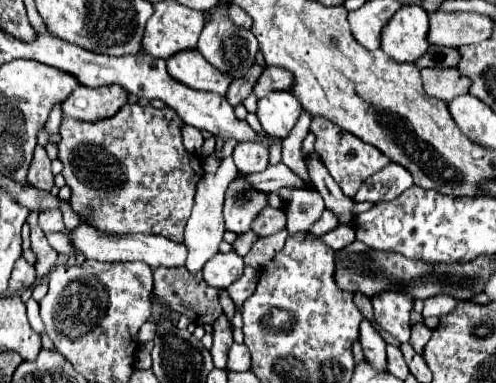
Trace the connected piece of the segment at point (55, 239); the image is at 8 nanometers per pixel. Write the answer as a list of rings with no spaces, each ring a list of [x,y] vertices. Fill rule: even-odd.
[[[60,232],[60,234],[48,234],[46,238],[48,238],[50,246],[52,246],[56,252],[68,255],[73,253],[76,255],[76,249],[70,246],[70,242],[68,242],[68,238],[66,238],[66,234],[64,234],[64,232]]]

